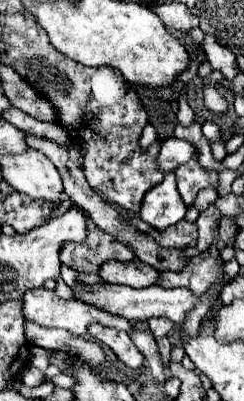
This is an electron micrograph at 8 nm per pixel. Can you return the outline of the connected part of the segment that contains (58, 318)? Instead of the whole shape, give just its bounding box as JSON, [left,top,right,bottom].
[22,289,134,335]

